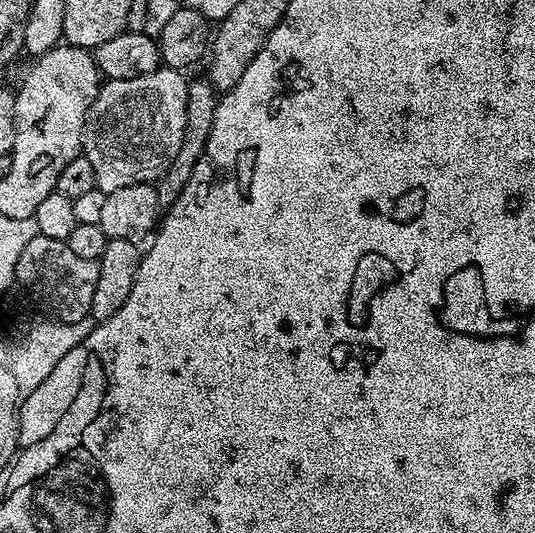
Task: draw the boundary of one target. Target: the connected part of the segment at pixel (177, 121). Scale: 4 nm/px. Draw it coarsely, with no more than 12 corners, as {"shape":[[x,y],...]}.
{"shape":[[161,66],[101,83],[82,154],[103,192],[178,158],[190,83]]}

